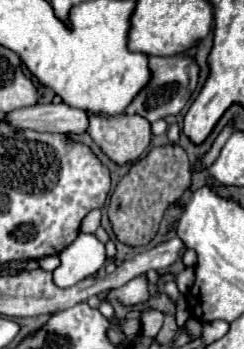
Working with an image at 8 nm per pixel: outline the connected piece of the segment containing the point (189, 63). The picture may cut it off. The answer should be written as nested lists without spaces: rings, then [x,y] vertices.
[[[177,54],[177,56],[151,56],[149,58],[149,68],[153,72],[151,82],[137,94],[137,98],[127,106],[125,112],[131,114],[139,114],[143,116],[147,122],[155,122],[159,118],[165,118],[169,114],[179,114],[183,110],[183,106],[187,104],[191,92],[197,86],[197,76],[199,76],[199,68],[195,64],[195,60]]]

